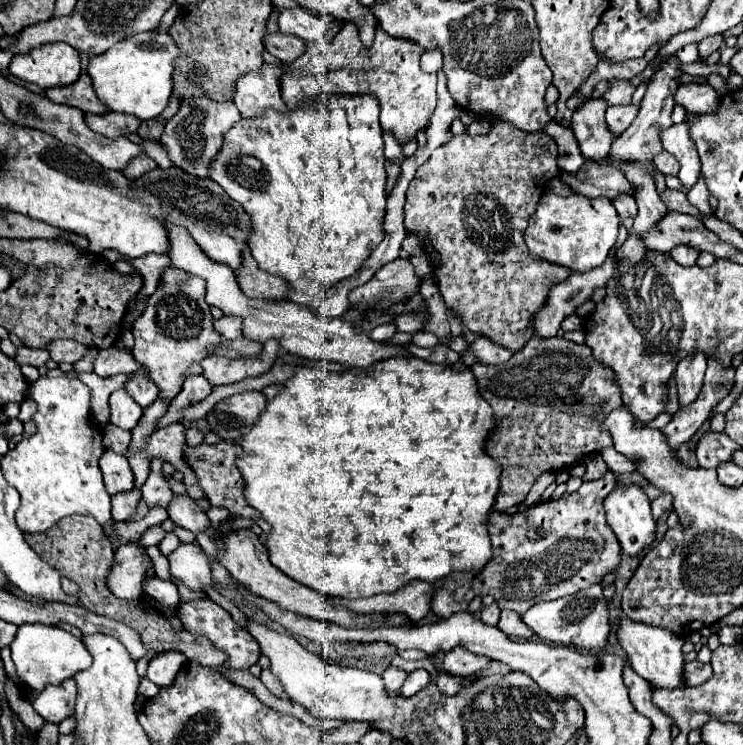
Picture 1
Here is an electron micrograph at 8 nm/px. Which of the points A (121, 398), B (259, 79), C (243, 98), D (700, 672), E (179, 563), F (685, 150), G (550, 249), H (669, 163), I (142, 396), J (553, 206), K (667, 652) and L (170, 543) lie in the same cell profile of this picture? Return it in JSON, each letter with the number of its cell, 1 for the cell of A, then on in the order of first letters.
{"A":1,"B":2,"C":2,"D":3,"E":4,"F":5,"G":6,"H":7,"I":8,"J":6,"K":9,"L":10}

